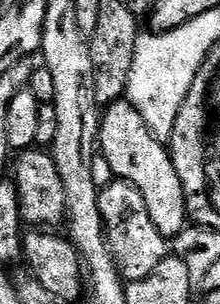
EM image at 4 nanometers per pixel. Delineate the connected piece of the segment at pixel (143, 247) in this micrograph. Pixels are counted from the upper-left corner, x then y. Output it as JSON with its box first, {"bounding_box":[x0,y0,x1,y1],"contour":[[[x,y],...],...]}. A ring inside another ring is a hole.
{"bounding_box":[98,179,168,282],"contour":[[[115,179],[98,191],[98,206],[102,225],[106,228],[106,242],[123,282],[148,279],[148,275],[152,275],[152,271],[156,271],[168,256],[168,238],[156,231],[156,223],[152,223],[152,215],[148,215],[148,203],[144,203],[144,195],[140,195],[132,183]]]}

